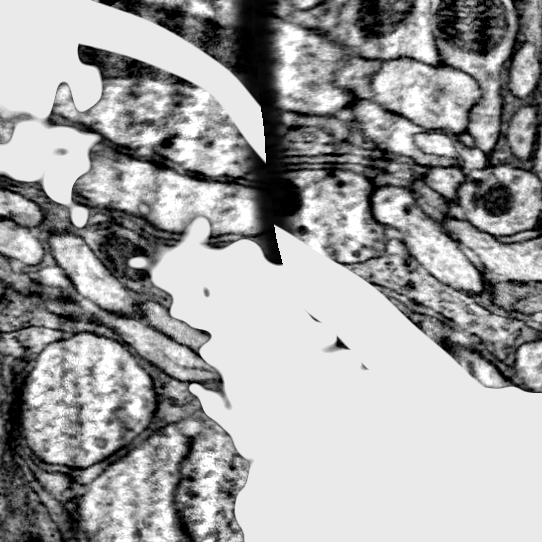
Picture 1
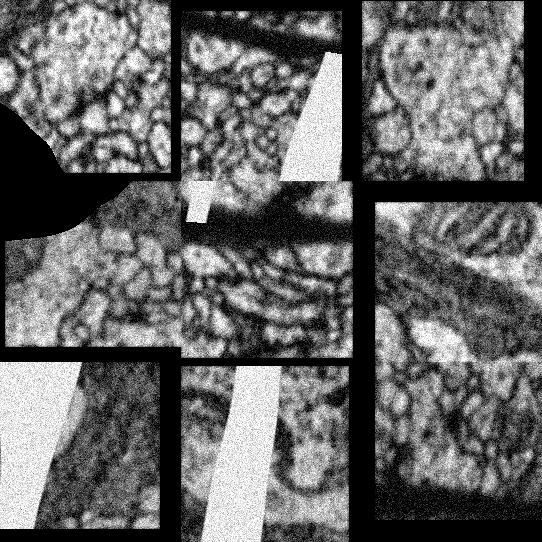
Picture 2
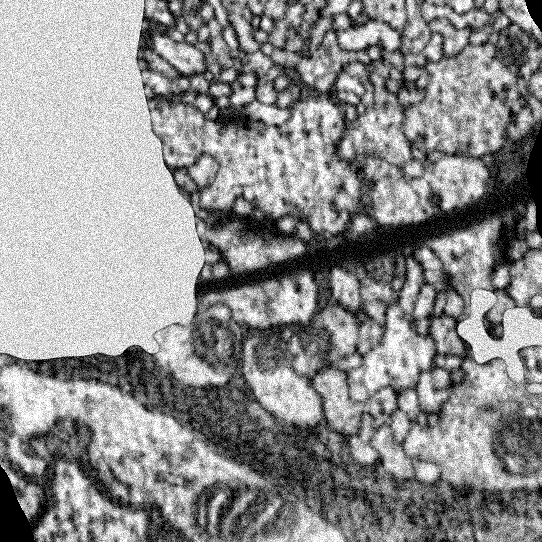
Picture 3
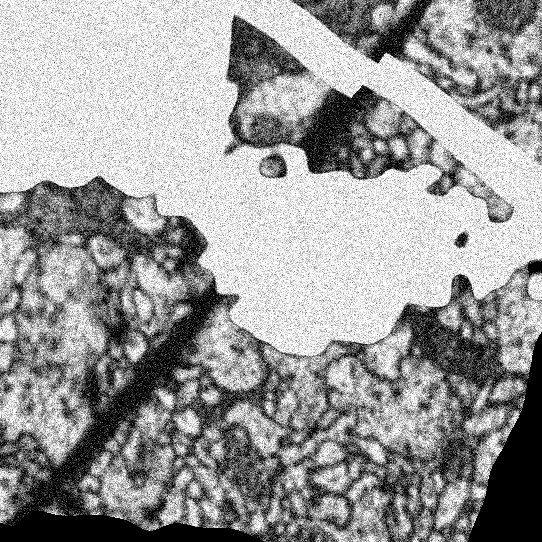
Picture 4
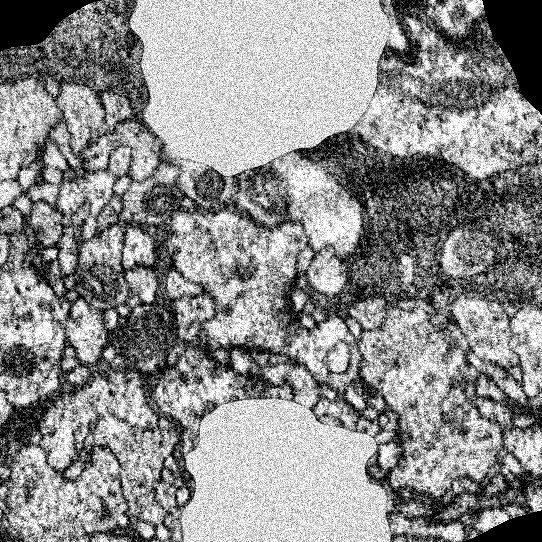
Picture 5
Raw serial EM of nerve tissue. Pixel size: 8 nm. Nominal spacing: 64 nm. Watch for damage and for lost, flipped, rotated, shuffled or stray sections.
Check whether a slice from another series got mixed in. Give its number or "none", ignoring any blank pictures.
1

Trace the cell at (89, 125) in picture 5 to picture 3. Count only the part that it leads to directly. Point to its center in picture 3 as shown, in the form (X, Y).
(393, 457)

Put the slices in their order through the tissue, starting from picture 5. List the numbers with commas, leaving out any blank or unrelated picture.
5, 4, 3, 2

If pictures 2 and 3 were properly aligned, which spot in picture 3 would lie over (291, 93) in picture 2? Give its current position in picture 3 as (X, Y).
(241, 76)

